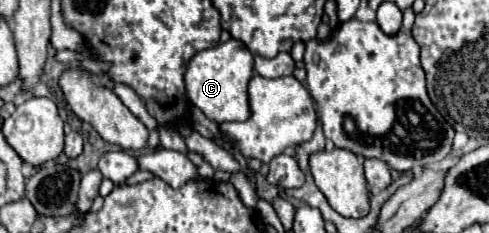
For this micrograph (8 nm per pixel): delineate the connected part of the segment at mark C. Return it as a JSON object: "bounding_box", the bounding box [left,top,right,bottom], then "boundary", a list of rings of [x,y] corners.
{"bounding_box":[184,39,254,123],"boundary":[[[230,39],[222,45],[212,47],[212,49],[204,49],[188,61],[188,67],[184,73],[186,97],[208,119],[212,119],[216,123],[246,121],[250,117],[246,87],[252,77],[252,67],[254,67],[252,53],[244,47],[244,43],[240,43],[236,39]]]}

